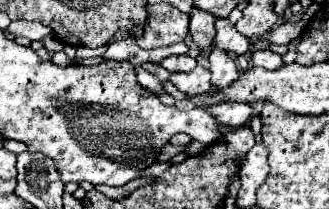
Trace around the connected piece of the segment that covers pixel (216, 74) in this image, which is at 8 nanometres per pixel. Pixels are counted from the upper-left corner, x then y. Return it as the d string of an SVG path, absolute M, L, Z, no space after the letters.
M211 49L209 55L209 71L211 71L211 85L217 85L219 89L225 89L225 85L231 85L239 77L239 69L235 61L221 49Z

